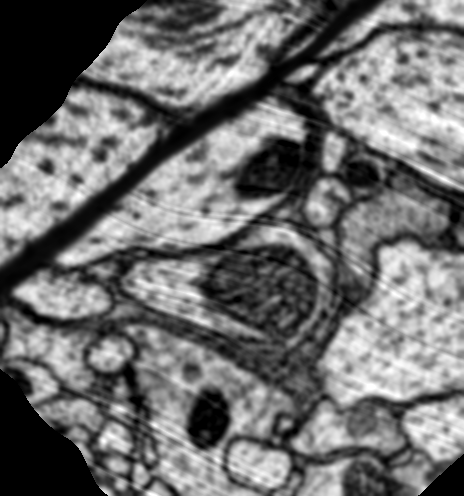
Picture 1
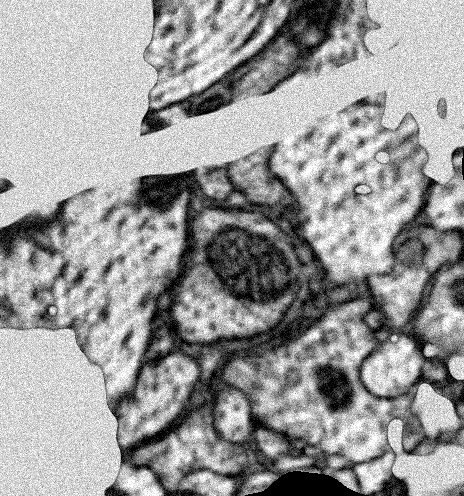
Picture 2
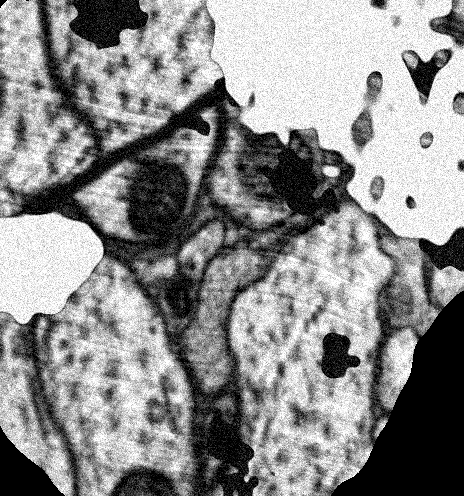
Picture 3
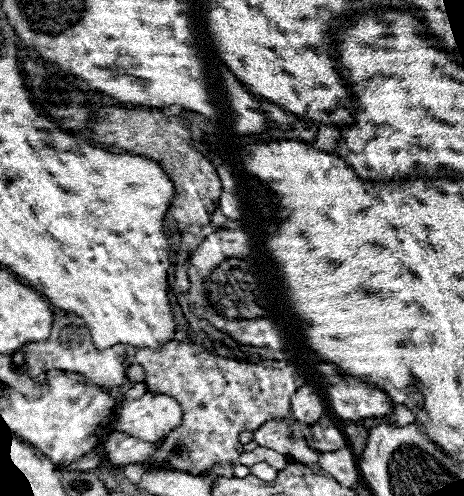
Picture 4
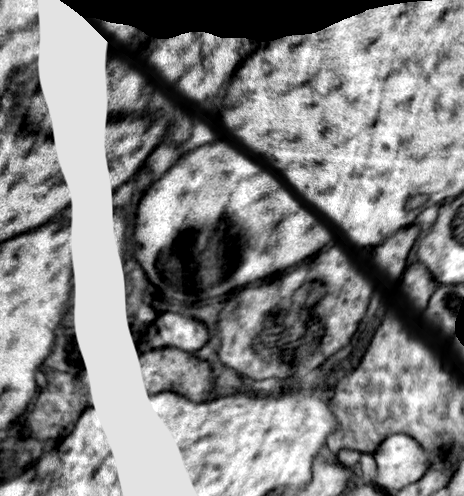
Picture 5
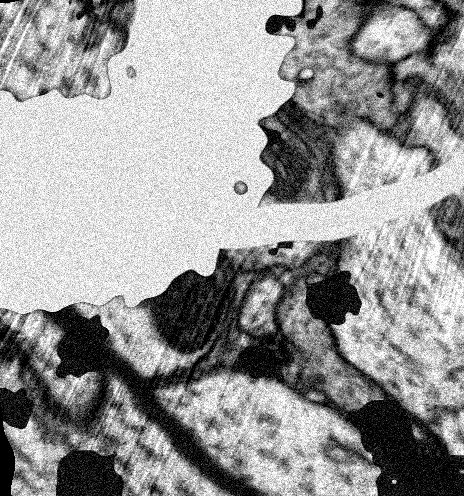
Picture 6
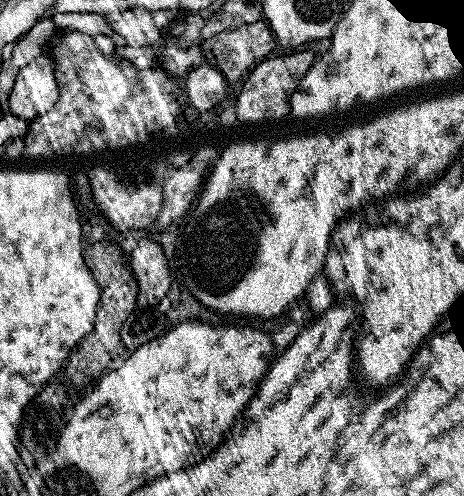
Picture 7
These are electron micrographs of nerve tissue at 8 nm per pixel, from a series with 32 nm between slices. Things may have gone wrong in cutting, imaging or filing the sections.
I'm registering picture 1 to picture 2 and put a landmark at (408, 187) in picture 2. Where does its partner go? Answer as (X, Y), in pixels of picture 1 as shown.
(418, 383)

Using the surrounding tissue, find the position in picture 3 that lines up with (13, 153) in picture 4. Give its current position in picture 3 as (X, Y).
(282, 431)

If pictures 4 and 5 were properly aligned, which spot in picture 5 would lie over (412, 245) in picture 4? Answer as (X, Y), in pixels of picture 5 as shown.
(283, 154)

